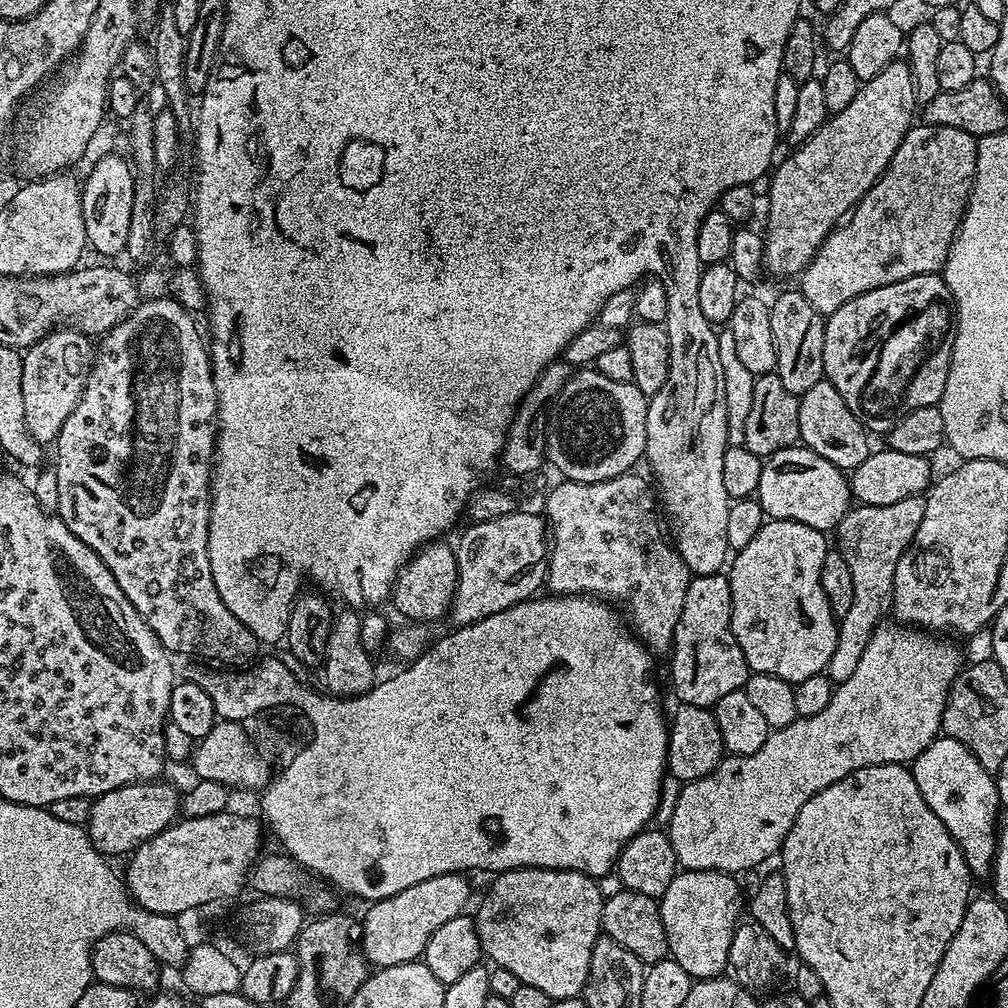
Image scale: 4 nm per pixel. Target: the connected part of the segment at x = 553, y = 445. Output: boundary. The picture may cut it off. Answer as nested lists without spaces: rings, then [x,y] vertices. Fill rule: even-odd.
[[[584,366],[569,375],[566,386],[551,401],[548,414],[548,451],[546,460],[553,464],[564,480],[579,484],[606,482],[618,478],[623,472],[631,472],[645,455],[646,418],[649,397],[642,394],[631,382],[614,382],[606,374],[596,371],[595,367]]]

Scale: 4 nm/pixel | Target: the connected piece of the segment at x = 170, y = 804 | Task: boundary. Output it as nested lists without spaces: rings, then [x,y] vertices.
[[[160,783],[123,784],[118,790],[110,790],[106,794],[95,797],[92,800],[92,809],[88,815],[86,831],[88,837],[92,839],[92,845],[98,851],[103,852],[105,857],[127,857],[135,852],[141,844],[157,836],[162,829],[167,828],[169,824],[177,819],[181,797],[178,795],[178,792],[176,796],[175,790],[170,785]]]

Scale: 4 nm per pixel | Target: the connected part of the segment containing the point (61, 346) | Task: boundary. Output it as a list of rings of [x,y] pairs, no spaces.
[[[63,326],[46,333],[40,341],[23,349],[22,402],[26,413],[26,430],[34,440],[48,446],[55,441],[66,418],[78,406],[84,383],[92,368],[94,344],[73,327]]]

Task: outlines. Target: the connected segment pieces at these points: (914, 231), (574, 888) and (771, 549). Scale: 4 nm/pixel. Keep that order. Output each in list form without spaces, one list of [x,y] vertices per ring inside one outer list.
[[[920,122],[909,128],[908,132],[904,135],[904,141],[898,146],[894,158],[890,158],[886,170],[874,182],[872,189],[856,203],[856,207],[848,213],[846,219],[837,224],[835,230],[822,242],[822,246],[816,251],[811,262],[800,273],[798,277],[798,283],[800,283],[798,284],[798,291],[806,298],[806,302],[810,302],[810,306],[814,306],[814,310],[818,310],[821,316],[827,318],[833,316],[846,302],[850,302],[870,290],[878,290],[887,284],[902,282],[911,276],[939,273],[943,269],[946,258],[950,254],[950,246],[954,242],[956,231],[960,228],[960,223],[962,222],[964,211],[970,198],[970,190],[974,186],[976,142],[977,137],[966,134],[966,130],[954,130],[954,126],[938,126],[937,124]]]
[[[515,868],[499,873],[493,880],[480,909],[474,912],[483,955],[487,959],[489,956],[495,967],[510,970],[520,983],[543,990],[553,1001],[580,996],[588,985],[594,942],[602,934],[600,919],[605,899],[600,896],[597,881],[581,872],[553,868]]]
[[[768,520],[754,534],[754,539],[740,552],[731,557],[730,567],[726,575],[730,582],[730,594],[732,595],[732,629],[734,638],[738,638],[738,646],[742,646],[742,654],[748,663],[749,673],[757,672],[758,674],[774,674],[774,678],[782,678],[787,684],[795,685],[802,682],[802,678],[821,675],[827,669],[830,662],[830,654],[834,654],[836,645],[836,630],[838,627],[837,617],[833,616],[830,606],[826,602],[826,594],[822,594],[822,558],[830,550],[830,544],[827,544],[825,533],[814,530],[810,526],[802,526],[802,522],[790,522],[789,520]]]

